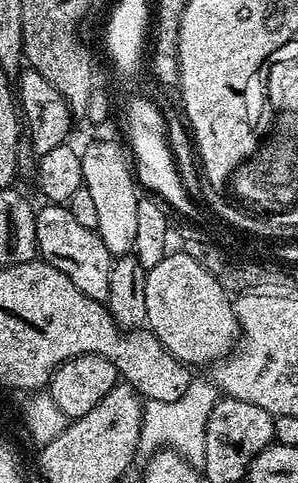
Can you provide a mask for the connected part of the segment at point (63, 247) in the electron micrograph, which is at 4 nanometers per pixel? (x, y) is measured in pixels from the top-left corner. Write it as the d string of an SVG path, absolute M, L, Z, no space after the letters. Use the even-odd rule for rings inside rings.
M47 203L45 207L39 207L36 212L38 256L46 264L51 264L53 268L60 270L60 274L68 274L68 279L79 290L84 290L88 298L105 302L108 298L111 252L95 229L76 222L76 217L70 213L67 205Z

